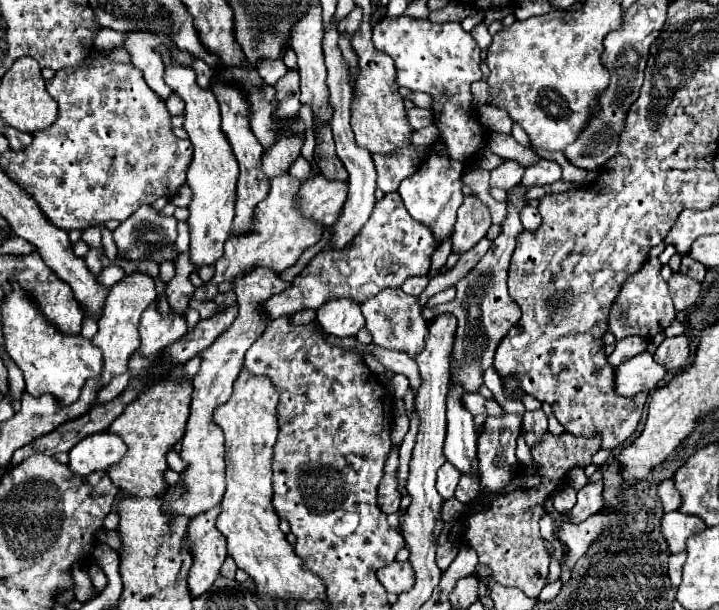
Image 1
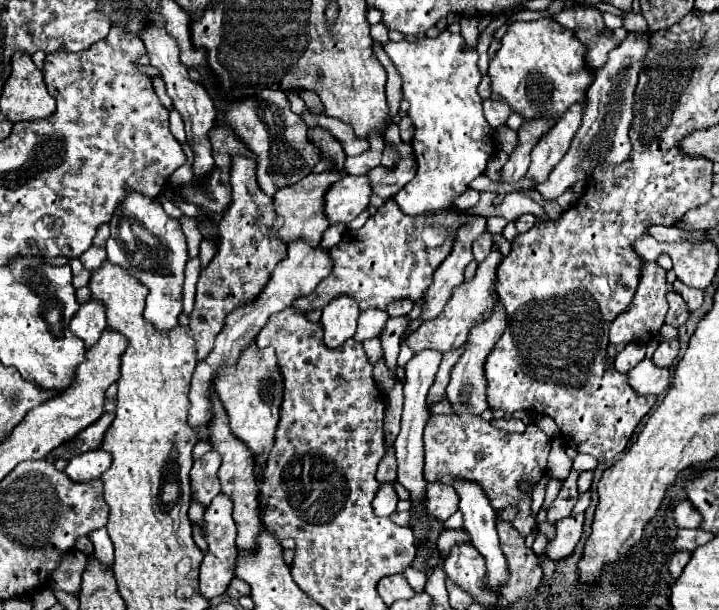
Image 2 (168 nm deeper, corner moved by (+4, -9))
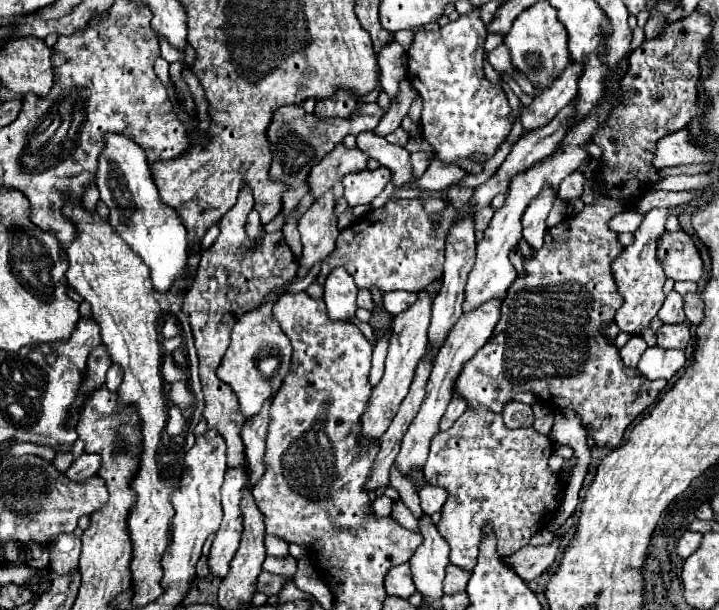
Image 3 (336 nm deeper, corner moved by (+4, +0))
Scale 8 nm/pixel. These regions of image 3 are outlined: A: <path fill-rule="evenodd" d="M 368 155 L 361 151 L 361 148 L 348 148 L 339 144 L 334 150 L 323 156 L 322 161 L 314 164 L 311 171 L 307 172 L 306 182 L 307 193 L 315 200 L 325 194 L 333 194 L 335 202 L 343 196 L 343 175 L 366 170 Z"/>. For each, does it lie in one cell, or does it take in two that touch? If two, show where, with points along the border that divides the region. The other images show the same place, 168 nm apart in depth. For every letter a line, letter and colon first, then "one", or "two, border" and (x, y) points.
A: one

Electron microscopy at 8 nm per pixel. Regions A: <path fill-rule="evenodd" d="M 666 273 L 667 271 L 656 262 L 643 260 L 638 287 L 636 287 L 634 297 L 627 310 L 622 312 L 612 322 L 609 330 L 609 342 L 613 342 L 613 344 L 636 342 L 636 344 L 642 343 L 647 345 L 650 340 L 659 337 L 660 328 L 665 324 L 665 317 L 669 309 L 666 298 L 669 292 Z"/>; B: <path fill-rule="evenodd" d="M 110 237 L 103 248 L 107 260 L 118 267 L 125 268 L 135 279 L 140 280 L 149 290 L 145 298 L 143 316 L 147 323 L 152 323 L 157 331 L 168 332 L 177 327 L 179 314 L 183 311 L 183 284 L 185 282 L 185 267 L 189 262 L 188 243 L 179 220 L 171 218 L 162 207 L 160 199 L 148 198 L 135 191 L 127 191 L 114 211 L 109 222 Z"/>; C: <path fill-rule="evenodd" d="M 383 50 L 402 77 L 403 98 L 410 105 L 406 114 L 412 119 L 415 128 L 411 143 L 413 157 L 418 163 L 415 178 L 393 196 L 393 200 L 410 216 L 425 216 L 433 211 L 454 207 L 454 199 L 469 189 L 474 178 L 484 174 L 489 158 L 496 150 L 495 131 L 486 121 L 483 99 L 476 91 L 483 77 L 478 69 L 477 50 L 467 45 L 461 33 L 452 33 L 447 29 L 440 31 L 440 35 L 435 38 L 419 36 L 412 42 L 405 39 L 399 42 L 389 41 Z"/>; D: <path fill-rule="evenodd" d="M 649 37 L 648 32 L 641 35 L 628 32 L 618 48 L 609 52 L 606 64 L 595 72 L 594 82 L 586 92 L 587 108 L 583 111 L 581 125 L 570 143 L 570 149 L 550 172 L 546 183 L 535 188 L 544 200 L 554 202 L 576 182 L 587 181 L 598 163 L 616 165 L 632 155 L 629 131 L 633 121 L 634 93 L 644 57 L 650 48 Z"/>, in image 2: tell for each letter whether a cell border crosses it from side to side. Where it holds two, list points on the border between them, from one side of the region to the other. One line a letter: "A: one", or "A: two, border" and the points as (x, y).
A: one
B: one
C: one
D: one

